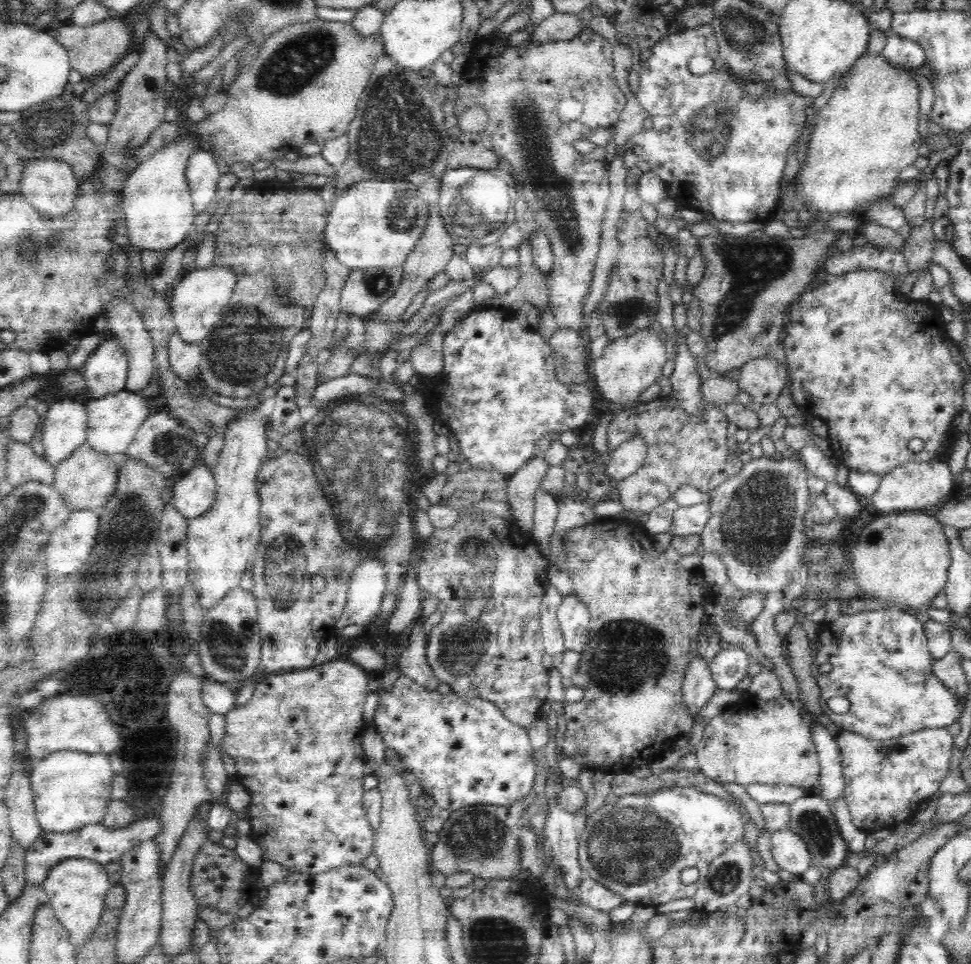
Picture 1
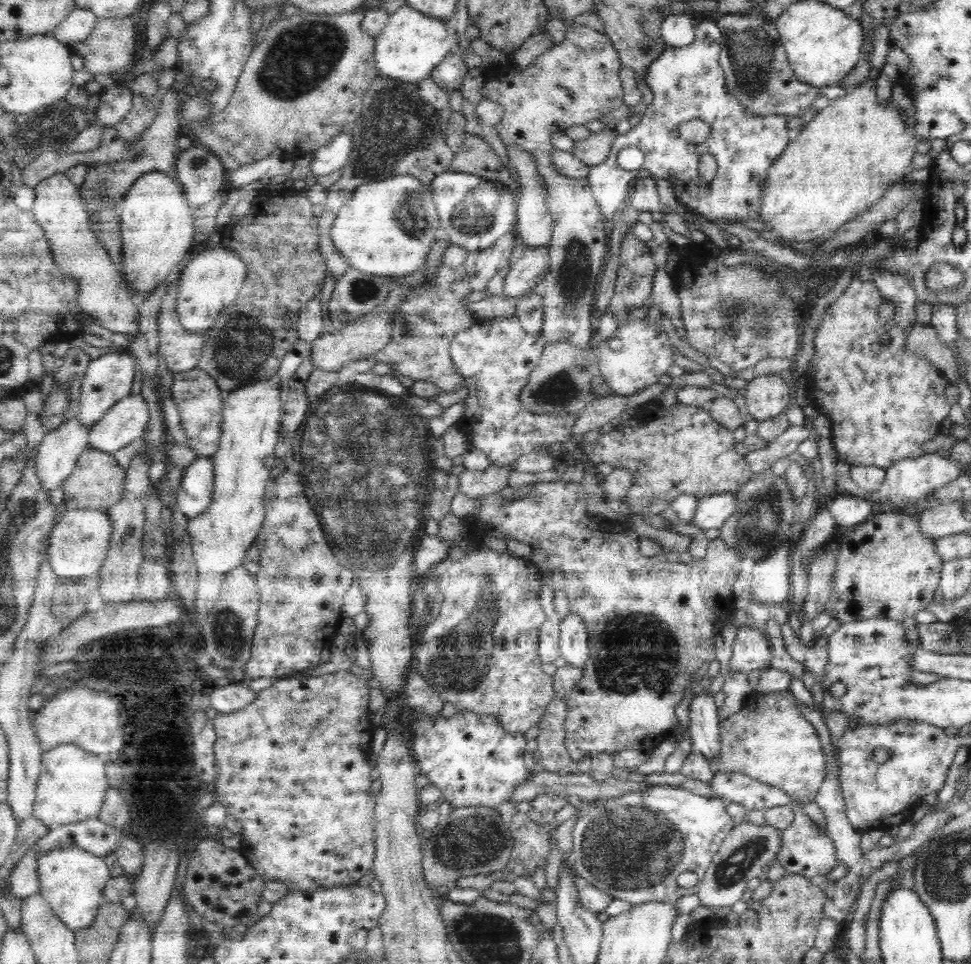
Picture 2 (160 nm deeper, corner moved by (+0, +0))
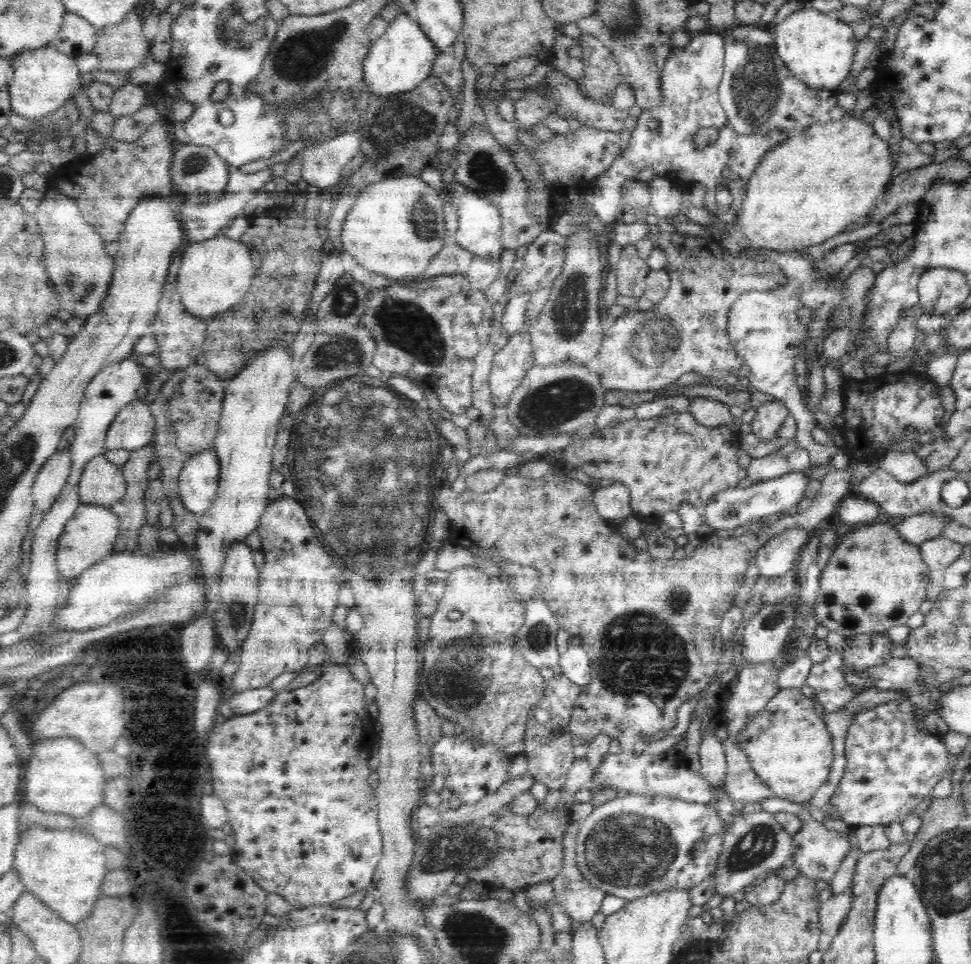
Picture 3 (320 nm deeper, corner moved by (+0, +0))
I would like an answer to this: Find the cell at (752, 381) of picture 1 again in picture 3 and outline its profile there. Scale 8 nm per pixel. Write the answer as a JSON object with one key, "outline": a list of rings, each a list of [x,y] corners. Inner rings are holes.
{"outline":[[[775,398],[771,402],[757,408],[755,417],[751,421],[751,432],[760,440],[772,440],[778,437],[778,428],[789,415],[789,410],[782,401]]]}

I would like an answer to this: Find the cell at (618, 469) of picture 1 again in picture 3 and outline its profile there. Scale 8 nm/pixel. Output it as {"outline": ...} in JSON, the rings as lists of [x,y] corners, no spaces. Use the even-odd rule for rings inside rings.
{"outline":[[[618,481],[593,493],[593,503],[603,520],[621,520],[630,515],[630,499],[628,487]]]}

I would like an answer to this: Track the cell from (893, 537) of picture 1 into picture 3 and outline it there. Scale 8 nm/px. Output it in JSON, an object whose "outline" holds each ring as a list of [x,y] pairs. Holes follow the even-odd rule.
{"outline":[[[890,519],[866,524],[841,537],[838,546],[835,546],[819,578],[819,595],[813,608],[814,618],[820,626],[845,637],[870,632],[887,633],[895,626],[907,624],[908,618],[918,612],[920,604],[926,600],[930,571],[923,563],[919,545],[900,539],[896,525]]]}

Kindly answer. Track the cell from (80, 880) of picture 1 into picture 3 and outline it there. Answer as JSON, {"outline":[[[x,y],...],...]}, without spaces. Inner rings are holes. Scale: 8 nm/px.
{"outline":[[[38,825],[19,831],[13,870],[26,891],[34,893],[58,916],[73,925],[90,916],[101,895],[106,869],[103,847],[90,833],[78,829],[50,830]]]}

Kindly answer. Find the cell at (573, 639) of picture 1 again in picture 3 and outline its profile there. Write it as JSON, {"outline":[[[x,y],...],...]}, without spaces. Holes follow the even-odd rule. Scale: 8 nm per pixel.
{"outline":[[[571,637],[567,649],[559,657],[559,665],[566,678],[569,678],[576,686],[584,687],[590,684],[590,657],[584,650],[579,638]]]}

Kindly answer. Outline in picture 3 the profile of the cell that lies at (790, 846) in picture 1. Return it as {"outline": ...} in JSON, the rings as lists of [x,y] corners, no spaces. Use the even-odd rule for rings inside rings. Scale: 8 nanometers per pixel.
{"outline":[[[772,796],[760,802],[762,809],[766,812],[776,814],[778,812],[792,813],[798,815],[801,826],[796,834],[791,835],[794,850],[792,850],[793,867],[799,874],[815,881],[823,880],[829,882],[840,869],[846,854],[852,850],[851,833],[838,833],[827,829],[822,823],[816,821],[809,811],[802,808],[802,804],[793,803],[785,799]]]}

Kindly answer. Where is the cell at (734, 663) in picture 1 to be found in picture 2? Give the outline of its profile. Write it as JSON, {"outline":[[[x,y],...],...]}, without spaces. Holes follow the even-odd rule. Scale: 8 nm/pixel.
{"outline":[[[748,627],[738,628],[732,648],[733,653],[727,676],[733,672],[749,673],[750,670],[756,670],[756,668],[762,669],[765,664],[771,664],[772,645],[770,645],[770,639],[768,639],[766,633],[762,633],[758,629],[749,629]]]}

